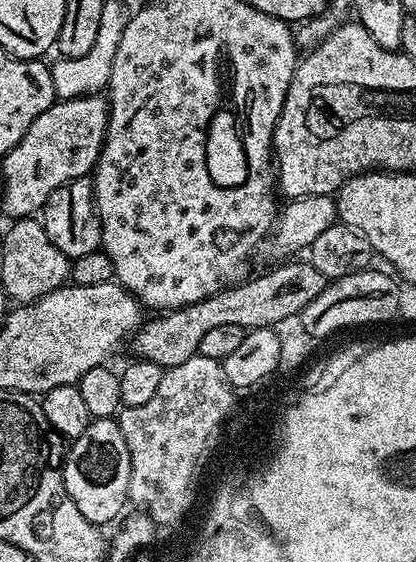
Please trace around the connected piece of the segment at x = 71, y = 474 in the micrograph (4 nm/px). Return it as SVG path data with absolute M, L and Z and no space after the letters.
M116 418L92 419L82 436L71 439L62 467L70 500L78 504L78 512L82 512L88 522L101 528L107 527L107 522L115 523L125 513L124 506L129 505L131 471L130 448L126 448L126 436L122 436L122 428Z

